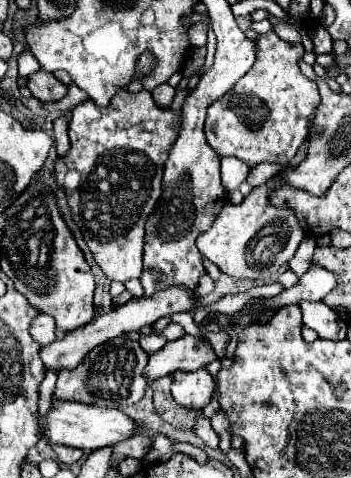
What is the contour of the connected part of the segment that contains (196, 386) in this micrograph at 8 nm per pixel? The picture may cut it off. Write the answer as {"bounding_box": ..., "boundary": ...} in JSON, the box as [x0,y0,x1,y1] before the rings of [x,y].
{"bounding_box":[172,368,216,410],"boundary":[[[200,368],[196,372],[178,370],[172,376],[172,396],[180,406],[202,410],[216,392],[216,380],[206,370]]]}

